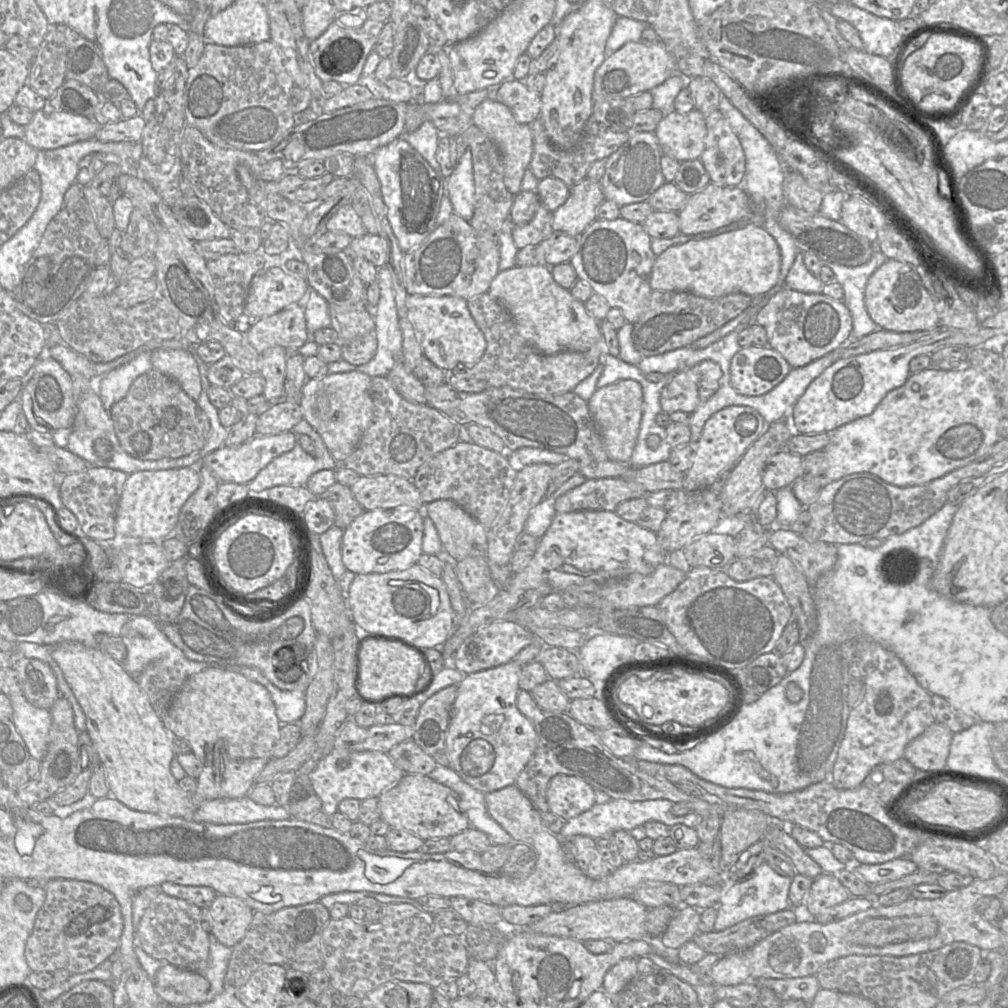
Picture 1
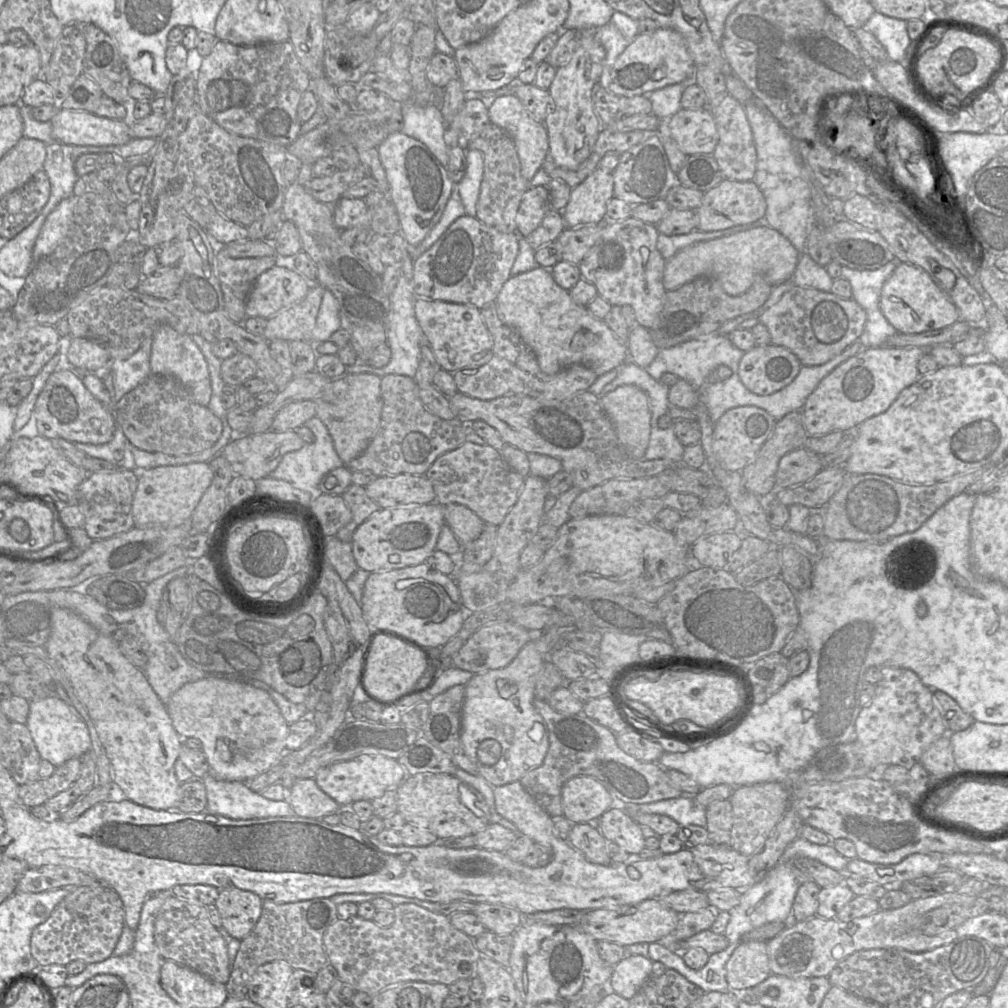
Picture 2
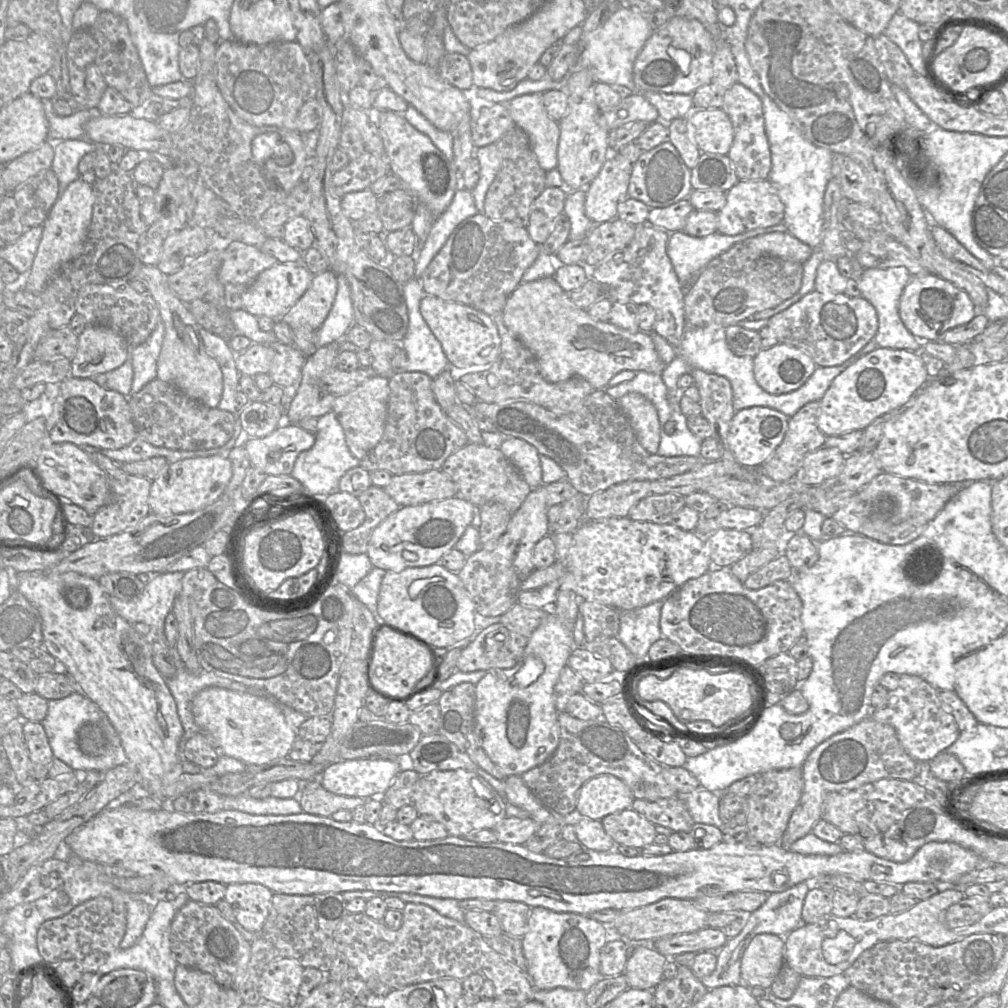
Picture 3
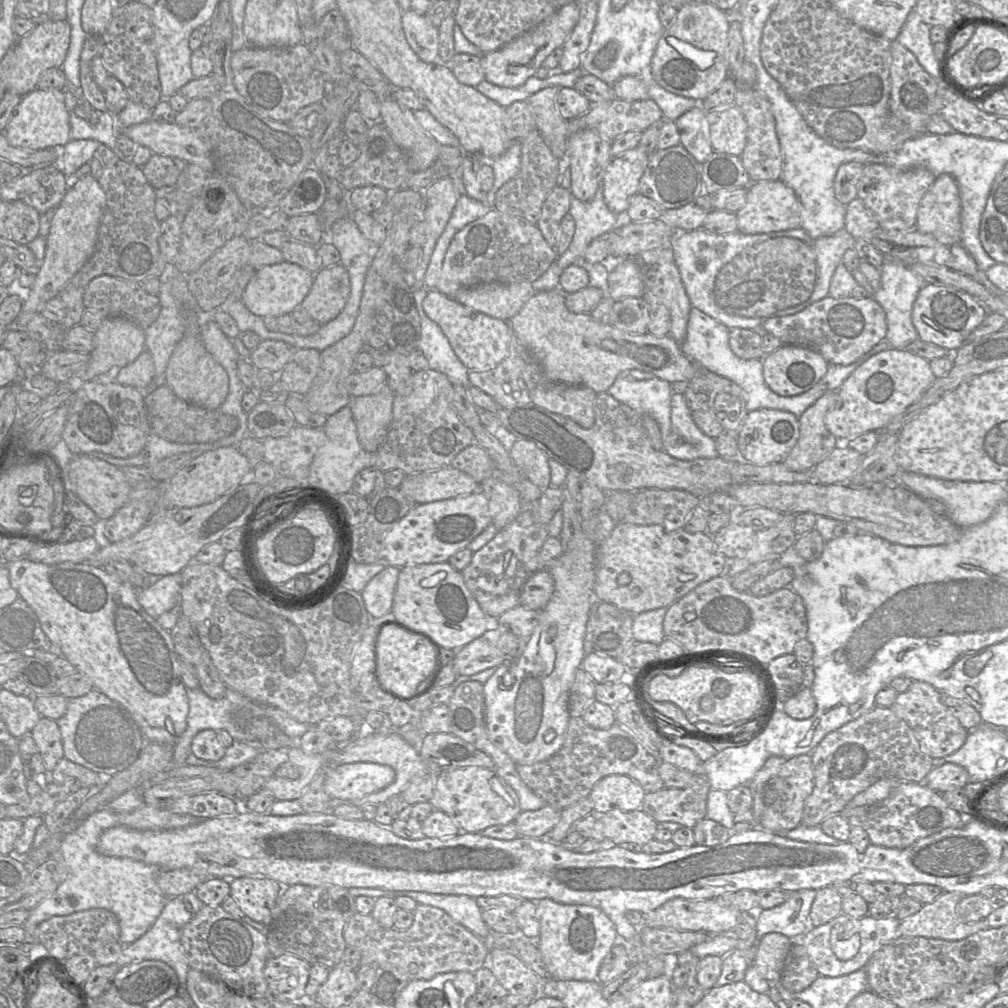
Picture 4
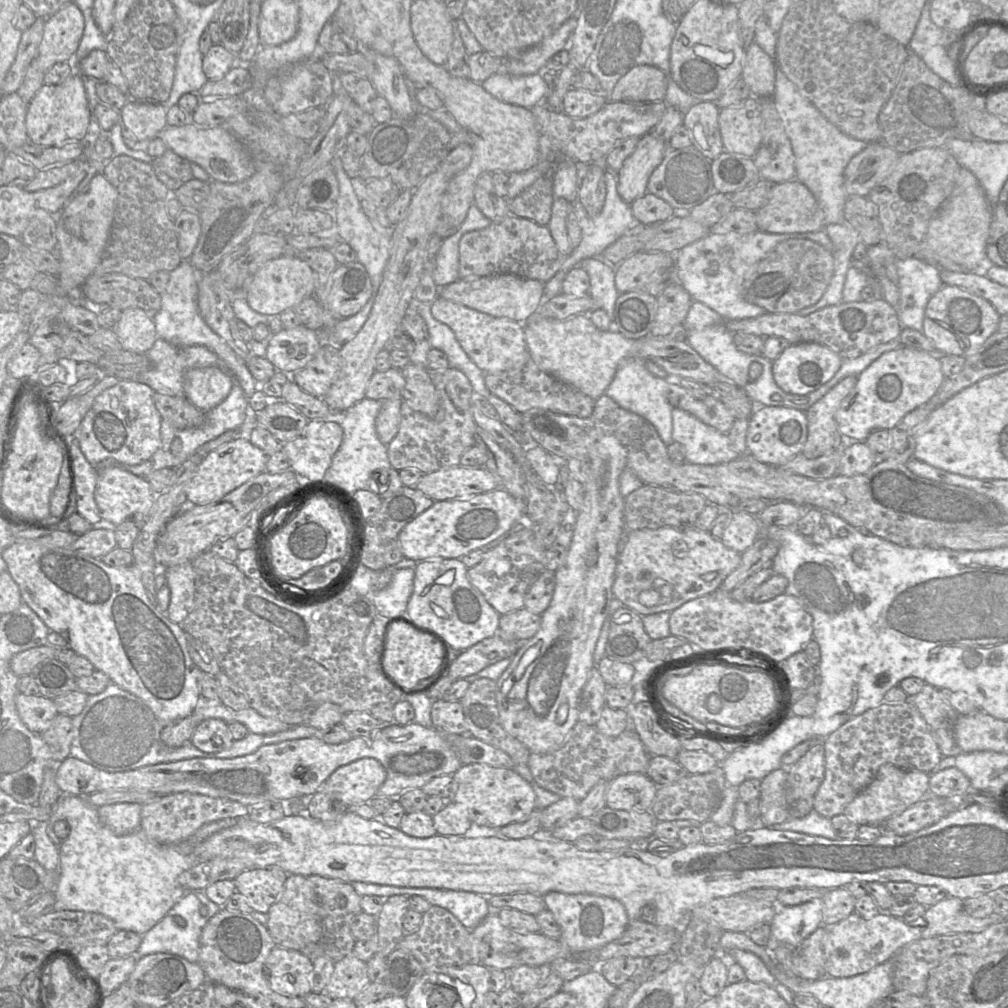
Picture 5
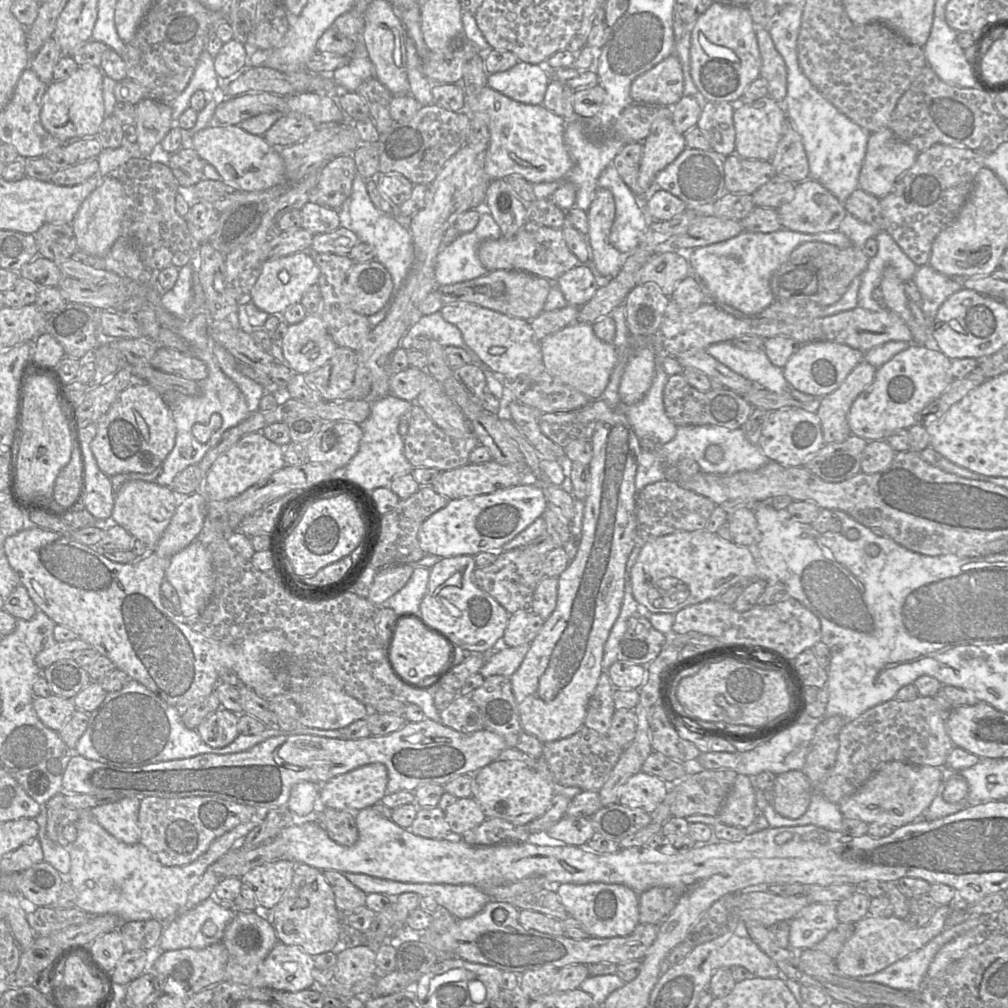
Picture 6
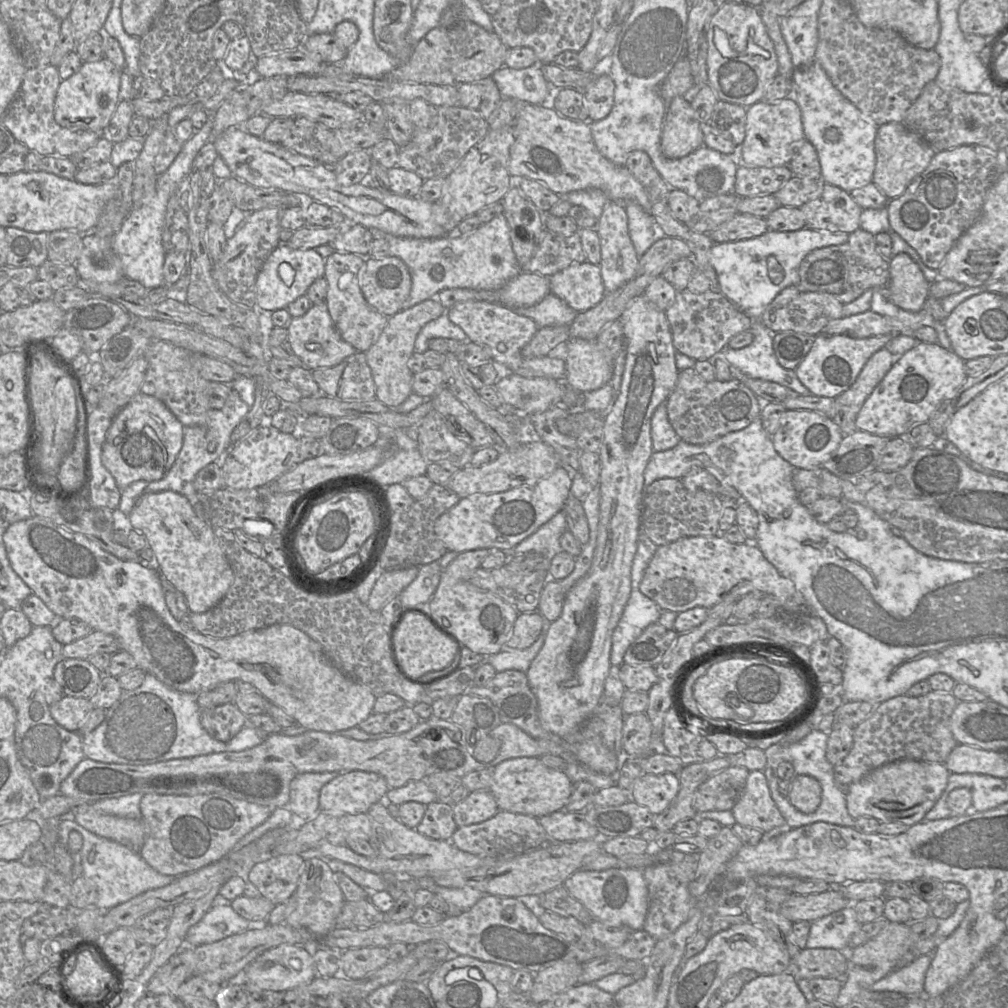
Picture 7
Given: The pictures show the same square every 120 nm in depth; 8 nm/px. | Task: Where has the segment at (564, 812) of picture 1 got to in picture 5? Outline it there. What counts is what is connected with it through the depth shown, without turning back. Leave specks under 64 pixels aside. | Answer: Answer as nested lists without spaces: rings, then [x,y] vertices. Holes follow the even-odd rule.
[[[647,774],[617,775],[608,781],[606,806],[616,810],[649,811],[657,789]]]

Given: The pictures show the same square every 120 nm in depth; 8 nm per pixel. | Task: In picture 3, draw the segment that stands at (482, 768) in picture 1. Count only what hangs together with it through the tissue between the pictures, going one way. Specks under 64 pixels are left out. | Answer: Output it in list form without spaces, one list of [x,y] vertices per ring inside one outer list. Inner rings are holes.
[[[553,611],[549,612],[545,622],[529,636],[523,655],[514,667],[491,669],[475,685],[475,724],[479,742],[491,761],[506,777],[521,776],[524,772],[543,764],[556,751],[560,727],[554,687],[573,649],[573,632],[561,624]]]

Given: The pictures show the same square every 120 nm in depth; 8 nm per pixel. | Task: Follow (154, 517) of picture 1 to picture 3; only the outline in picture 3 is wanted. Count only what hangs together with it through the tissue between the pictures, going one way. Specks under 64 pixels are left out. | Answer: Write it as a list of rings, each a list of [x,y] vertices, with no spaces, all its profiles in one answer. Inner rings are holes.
[[[227,455],[196,457],[171,463],[165,473],[151,481],[148,504],[150,512],[161,516],[194,512],[217,501],[232,477]]]

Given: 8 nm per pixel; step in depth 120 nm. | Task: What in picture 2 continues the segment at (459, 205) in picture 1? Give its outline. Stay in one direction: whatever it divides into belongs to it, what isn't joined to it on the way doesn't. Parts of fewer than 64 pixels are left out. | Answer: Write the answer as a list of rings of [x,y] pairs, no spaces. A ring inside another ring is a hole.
[[[469,149],[466,153],[467,168],[457,188],[467,216],[476,216],[476,205],[483,177],[483,155],[477,149]]]

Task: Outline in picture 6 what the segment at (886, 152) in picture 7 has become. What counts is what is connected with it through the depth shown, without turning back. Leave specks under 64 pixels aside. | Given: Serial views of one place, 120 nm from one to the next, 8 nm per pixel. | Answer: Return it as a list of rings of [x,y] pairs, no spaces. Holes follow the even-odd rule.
[[[888,127],[870,133],[858,188],[878,199],[885,197],[894,190],[897,180],[914,165],[917,156],[918,152],[899,139]]]

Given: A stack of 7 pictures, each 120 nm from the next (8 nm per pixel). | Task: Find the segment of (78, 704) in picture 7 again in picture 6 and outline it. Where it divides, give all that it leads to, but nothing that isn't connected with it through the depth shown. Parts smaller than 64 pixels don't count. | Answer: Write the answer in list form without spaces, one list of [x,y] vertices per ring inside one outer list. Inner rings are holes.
[[[57,695],[35,697],[33,707],[41,722],[48,728],[58,732],[67,719],[76,711],[72,699]]]

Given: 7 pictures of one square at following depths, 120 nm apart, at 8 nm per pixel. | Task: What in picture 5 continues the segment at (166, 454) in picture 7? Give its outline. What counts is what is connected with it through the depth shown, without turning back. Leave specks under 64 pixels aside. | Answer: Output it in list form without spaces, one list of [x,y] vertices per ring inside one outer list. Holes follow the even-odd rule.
[[[120,380],[96,397],[73,435],[85,458],[92,465],[112,458],[122,464],[136,465],[161,447],[162,418],[153,401],[154,391],[137,381]]]

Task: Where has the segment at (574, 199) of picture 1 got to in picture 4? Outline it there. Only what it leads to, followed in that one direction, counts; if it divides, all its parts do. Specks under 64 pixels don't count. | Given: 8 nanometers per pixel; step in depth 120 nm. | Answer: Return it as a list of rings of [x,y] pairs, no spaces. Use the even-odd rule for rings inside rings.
[[[635,147],[612,157],[601,184],[605,204],[611,212],[625,215],[631,197],[638,194],[639,181],[648,165],[650,155]]]

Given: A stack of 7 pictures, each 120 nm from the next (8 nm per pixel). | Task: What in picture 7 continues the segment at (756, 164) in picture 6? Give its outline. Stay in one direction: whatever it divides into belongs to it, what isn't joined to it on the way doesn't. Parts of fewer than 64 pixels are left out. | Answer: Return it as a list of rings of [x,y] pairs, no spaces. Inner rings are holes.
[[[738,165],[733,192],[741,197],[774,194],[793,173],[788,165],[776,167],[748,167]]]

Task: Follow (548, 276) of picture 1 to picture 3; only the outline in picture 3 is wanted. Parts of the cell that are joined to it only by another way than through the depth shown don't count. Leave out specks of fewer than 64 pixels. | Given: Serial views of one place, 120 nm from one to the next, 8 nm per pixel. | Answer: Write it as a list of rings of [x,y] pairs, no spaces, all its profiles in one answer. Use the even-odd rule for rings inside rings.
[[[554,276],[519,284],[508,296],[502,311],[508,330],[535,356],[543,378],[551,383],[581,377],[588,381],[594,390],[603,389],[609,380],[624,370],[661,374],[666,364],[658,356],[650,333],[631,333],[609,321],[593,319],[587,310],[577,307],[556,282]]]

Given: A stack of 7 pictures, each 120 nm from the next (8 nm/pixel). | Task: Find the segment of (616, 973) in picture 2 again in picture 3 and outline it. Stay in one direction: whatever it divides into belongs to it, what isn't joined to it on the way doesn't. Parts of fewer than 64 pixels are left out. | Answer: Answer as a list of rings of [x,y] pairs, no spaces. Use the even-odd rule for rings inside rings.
[[[636,947],[622,973],[629,988],[653,990],[663,979],[669,959],[654,948]]]

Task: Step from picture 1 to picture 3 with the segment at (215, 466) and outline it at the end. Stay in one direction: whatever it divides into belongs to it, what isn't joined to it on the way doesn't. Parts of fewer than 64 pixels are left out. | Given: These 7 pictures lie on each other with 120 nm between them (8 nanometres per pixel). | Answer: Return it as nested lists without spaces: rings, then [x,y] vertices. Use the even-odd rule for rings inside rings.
[[[282,423],[271,434],[263,438],[245,438],[243,445],[248,453],[251,466],[262,470],[267,476],[290,475],[297,457],[314,445],[315,437],[298,424]]]

